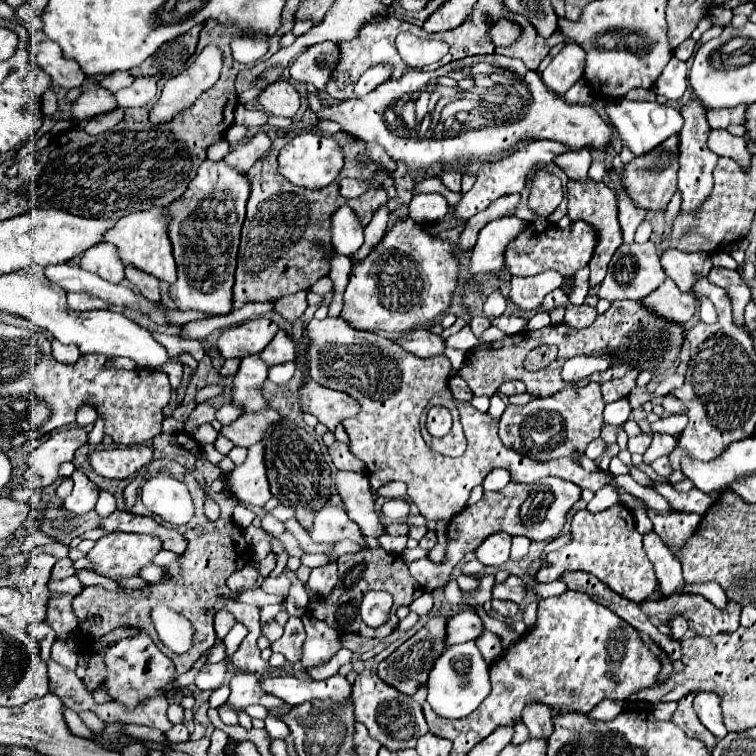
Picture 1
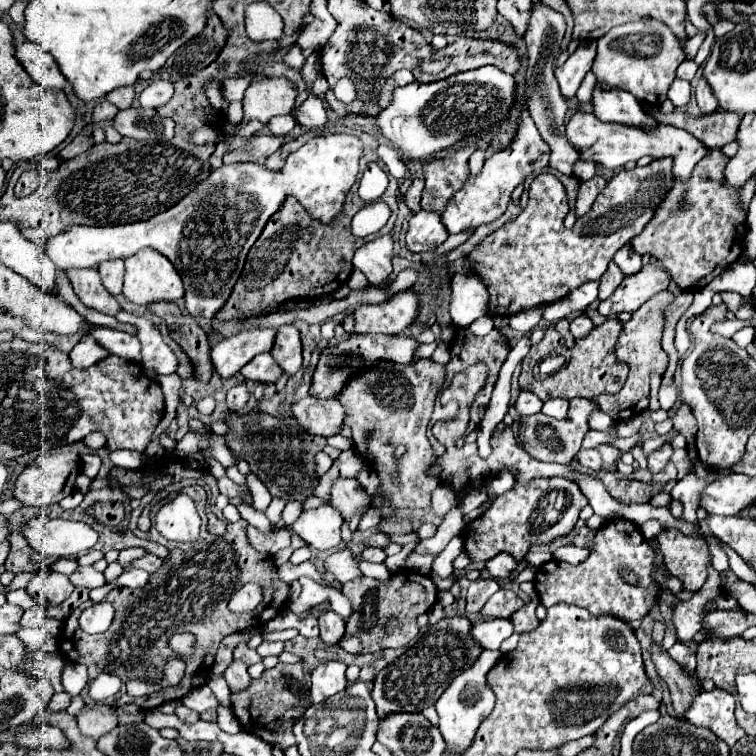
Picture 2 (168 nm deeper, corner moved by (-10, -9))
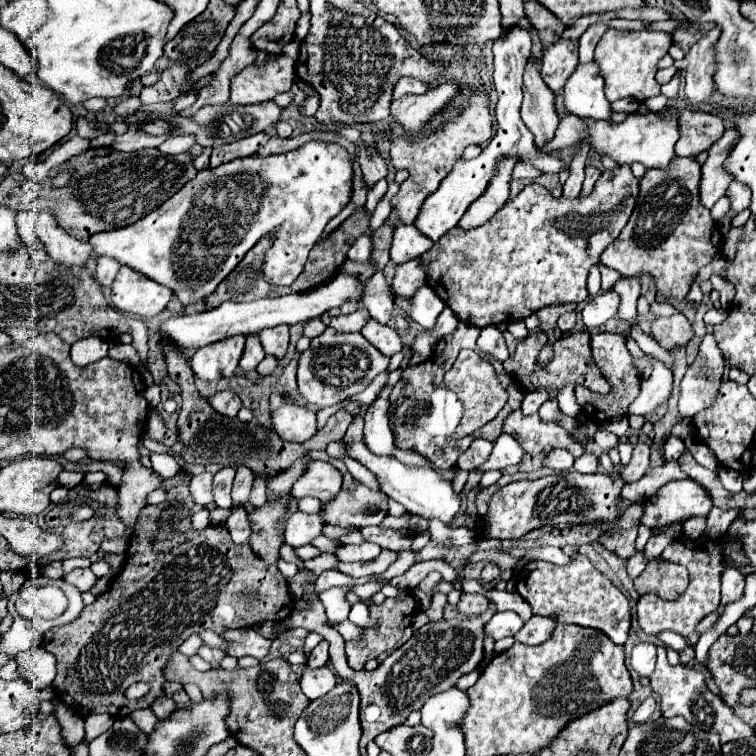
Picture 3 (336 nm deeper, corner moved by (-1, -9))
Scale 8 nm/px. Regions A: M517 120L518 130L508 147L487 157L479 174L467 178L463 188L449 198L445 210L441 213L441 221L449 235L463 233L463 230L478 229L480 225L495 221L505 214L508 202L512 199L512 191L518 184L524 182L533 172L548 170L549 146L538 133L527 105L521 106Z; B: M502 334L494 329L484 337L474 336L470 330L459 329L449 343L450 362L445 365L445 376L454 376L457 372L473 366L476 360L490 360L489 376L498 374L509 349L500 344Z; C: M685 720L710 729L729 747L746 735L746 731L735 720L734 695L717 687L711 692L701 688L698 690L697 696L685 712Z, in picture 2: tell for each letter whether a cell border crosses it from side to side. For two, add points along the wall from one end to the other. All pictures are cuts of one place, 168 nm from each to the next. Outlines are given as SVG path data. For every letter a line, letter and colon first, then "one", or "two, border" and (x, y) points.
A: one
B: one
C: one

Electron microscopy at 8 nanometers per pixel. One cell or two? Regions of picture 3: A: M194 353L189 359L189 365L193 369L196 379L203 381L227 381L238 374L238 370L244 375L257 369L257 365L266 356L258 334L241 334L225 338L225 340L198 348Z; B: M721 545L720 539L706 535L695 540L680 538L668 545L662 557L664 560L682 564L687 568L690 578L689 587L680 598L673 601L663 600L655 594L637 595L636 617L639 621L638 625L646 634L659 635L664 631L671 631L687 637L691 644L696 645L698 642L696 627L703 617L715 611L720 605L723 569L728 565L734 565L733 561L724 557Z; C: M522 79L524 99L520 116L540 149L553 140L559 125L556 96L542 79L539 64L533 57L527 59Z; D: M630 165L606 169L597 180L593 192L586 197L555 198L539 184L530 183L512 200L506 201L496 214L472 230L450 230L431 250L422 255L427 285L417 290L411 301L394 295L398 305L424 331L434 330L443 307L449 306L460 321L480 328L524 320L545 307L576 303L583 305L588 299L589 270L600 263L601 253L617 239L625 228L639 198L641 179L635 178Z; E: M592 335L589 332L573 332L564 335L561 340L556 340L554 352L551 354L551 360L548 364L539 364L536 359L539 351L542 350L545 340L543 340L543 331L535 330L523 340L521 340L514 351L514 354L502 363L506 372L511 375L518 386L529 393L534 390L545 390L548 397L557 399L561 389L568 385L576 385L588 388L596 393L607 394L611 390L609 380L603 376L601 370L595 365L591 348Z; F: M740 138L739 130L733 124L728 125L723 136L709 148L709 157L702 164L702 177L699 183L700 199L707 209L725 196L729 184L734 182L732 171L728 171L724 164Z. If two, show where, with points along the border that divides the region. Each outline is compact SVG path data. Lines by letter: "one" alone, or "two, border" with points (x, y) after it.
A: two, border (246, 335), (244, 350), (240, 355), (237, 365), (238, 369)
B: one
C: one
D: two, border (427, 285), (436, 294), (446, 305)
E: one
F: one

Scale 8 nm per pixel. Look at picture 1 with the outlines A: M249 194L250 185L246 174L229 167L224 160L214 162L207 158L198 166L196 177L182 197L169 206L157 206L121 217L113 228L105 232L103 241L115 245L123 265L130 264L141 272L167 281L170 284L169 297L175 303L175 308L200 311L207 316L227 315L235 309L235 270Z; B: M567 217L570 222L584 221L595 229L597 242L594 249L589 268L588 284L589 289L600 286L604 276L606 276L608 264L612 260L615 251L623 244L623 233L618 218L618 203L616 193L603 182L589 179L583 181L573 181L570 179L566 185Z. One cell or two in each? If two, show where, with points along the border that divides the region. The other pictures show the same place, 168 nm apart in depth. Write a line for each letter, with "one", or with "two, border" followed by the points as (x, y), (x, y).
A: two, border (169, 206), (171, 217), (166, 234), (176, 265), (176, 279), (170, 284)
B: one

